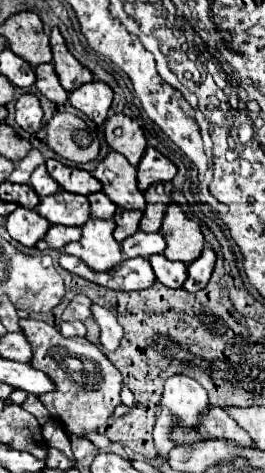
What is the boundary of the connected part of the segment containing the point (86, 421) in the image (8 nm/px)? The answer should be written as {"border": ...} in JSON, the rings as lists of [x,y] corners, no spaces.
{"border":[[[19,320],[19,324],[25,336],[29,336],[29,342],[33,344],[31,364],[49,374],[49,378],[57,384],[57,392],[39,396],[51,416],[61,418],[65,430],[75,432],[77,436],[83,436],[85,432],[93,432],[103,426],[113,414],[115,406],[121,404],[121,372],[117,372],[117,368],[113,368],[107,356],[87,338],[69,340],[61,336],[57,328],[39,320]]]}

